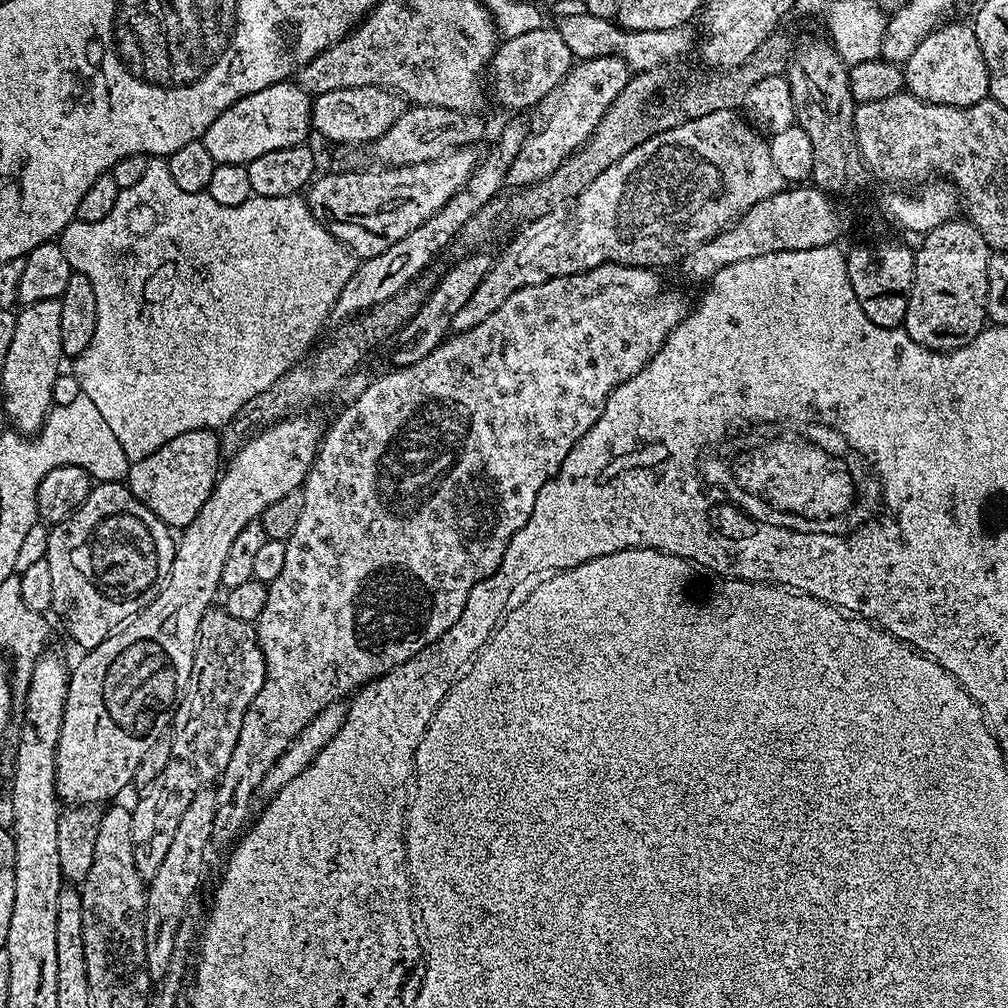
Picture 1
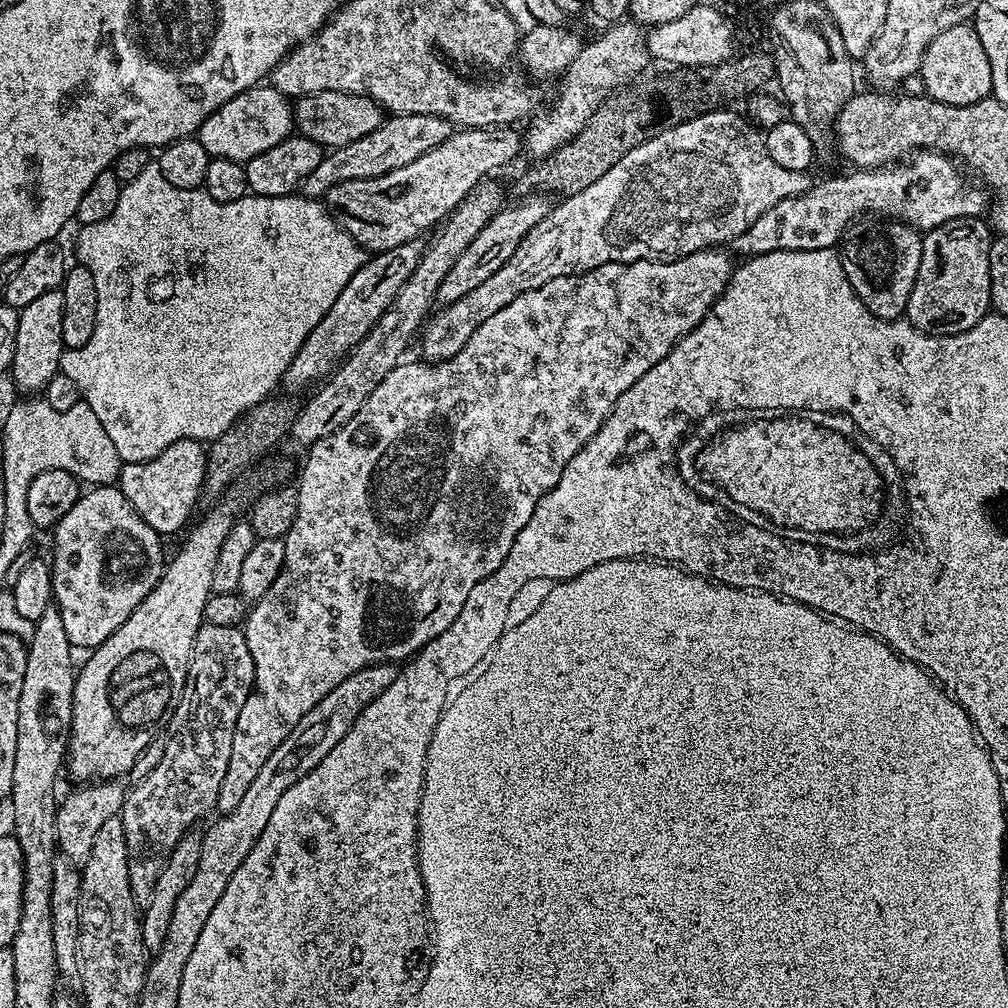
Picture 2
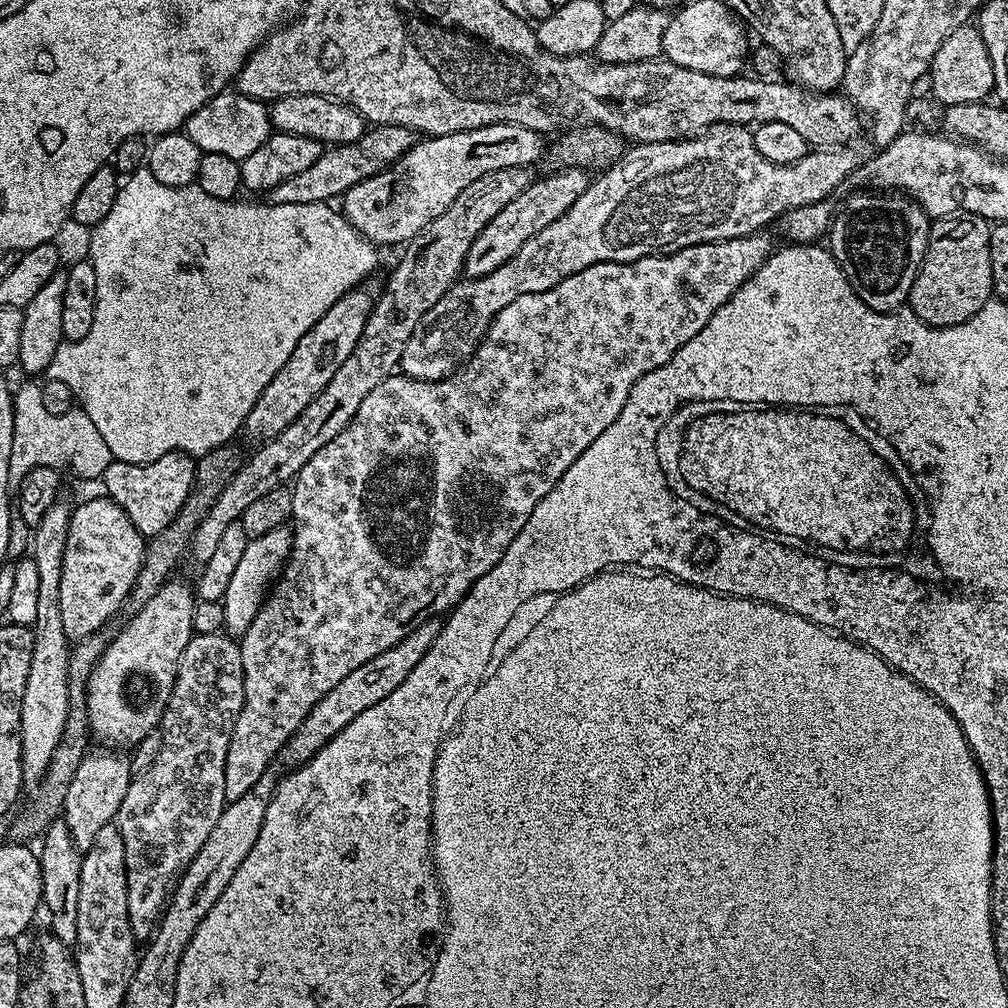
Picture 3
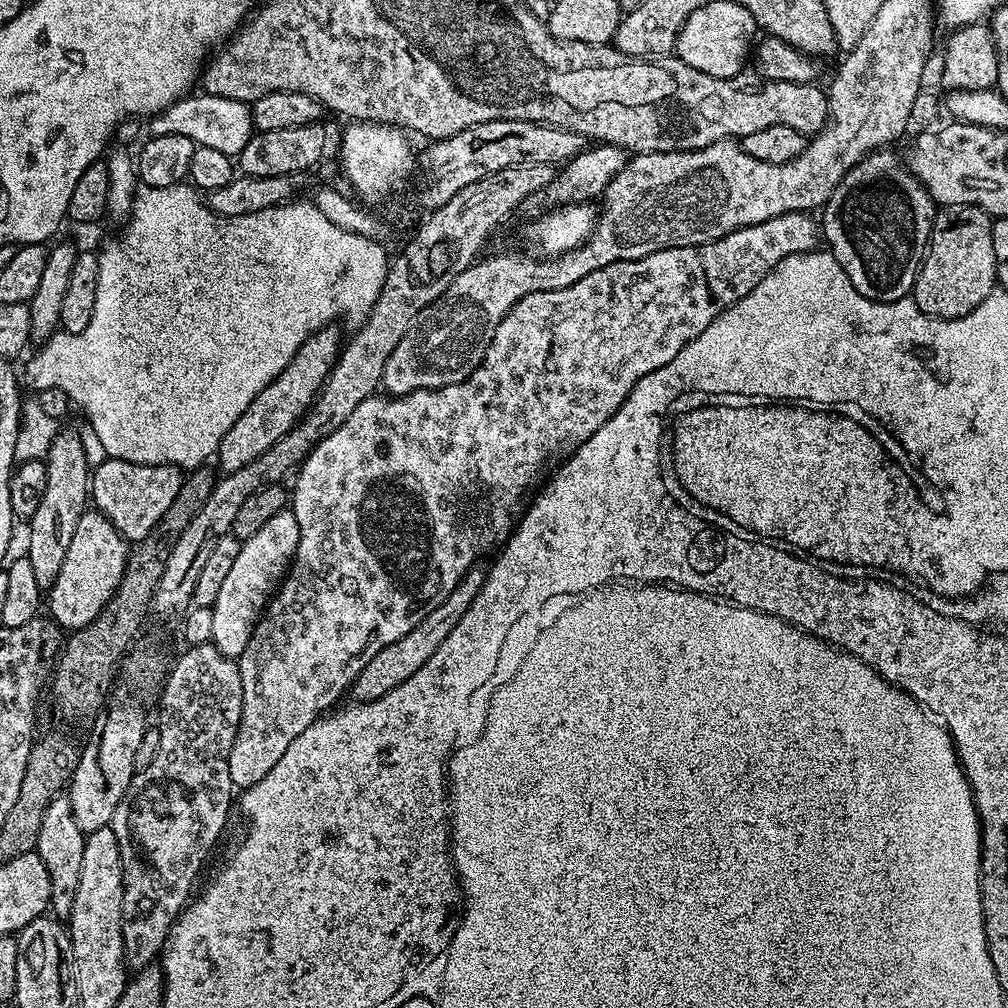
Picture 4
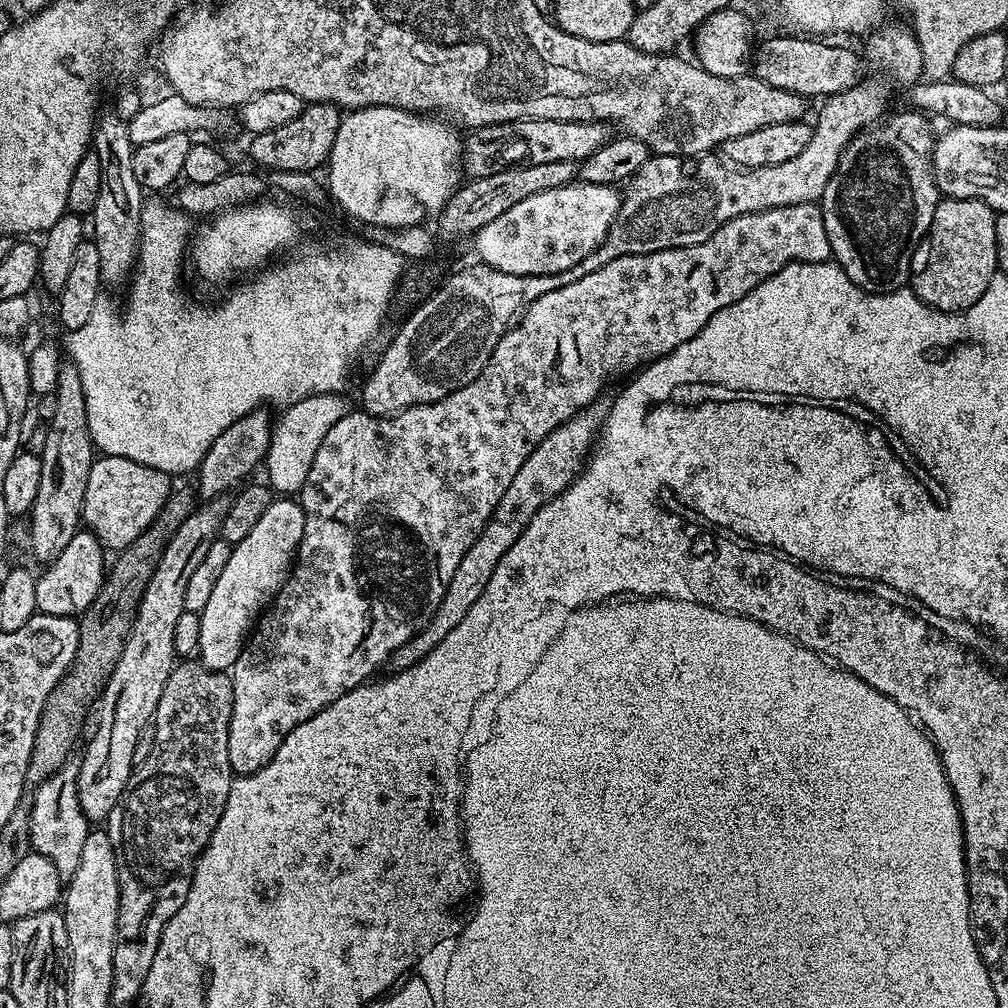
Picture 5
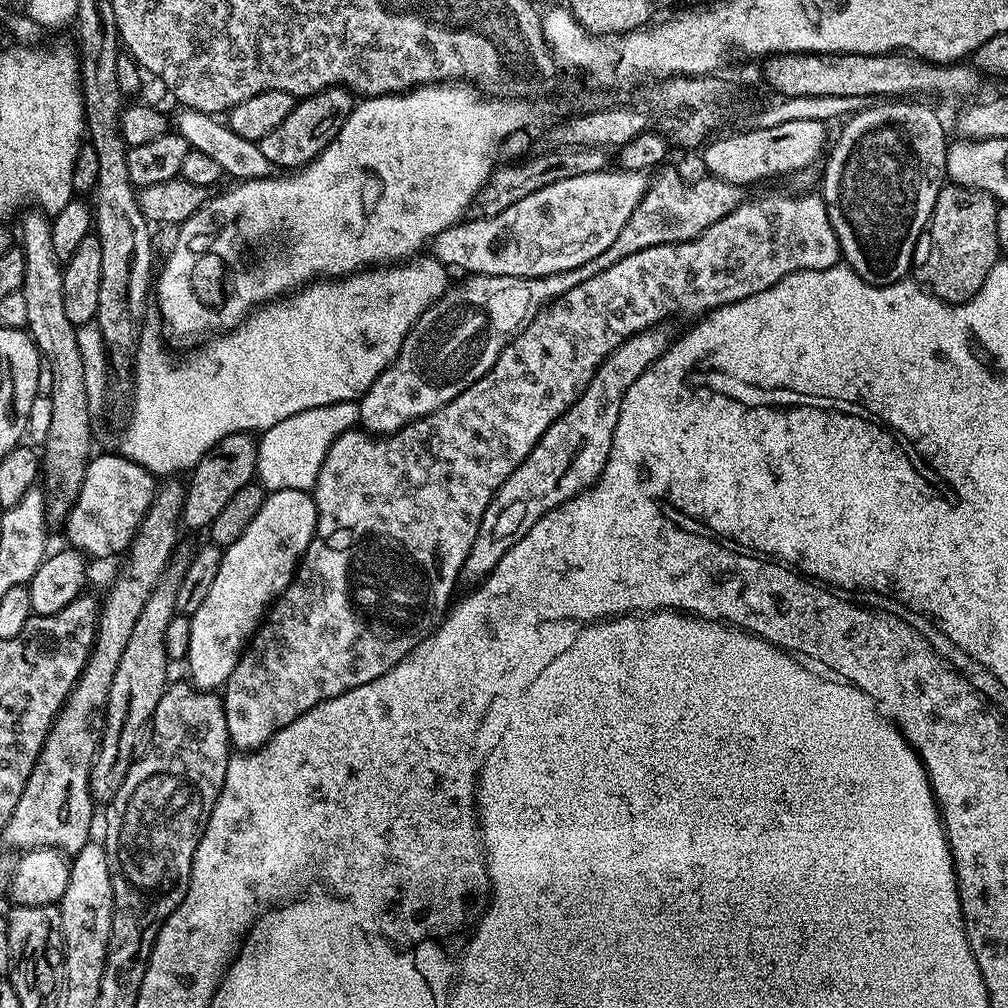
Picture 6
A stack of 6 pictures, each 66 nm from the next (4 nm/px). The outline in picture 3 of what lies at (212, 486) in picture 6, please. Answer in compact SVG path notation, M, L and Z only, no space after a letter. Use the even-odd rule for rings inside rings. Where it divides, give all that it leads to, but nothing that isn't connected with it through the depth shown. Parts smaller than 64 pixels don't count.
M368 286L350 289L345 296L338 298L338 302L334 302L334 306L330 306L330 310L326 310L326 314L322 314L322 318L318 318L318 322L314 322L314 326L310 326L310 330L306 330L306 334L302 334L302 338L298 338L294 354L286 358L286 366L270 378L266 390L262 390L258 402L254 402L250 414L246 414L243 435L248 435L255 442L274 439L286 430L286 426L290 426L290 422L294 422L294 418L298 418L298 414L302 414L302 410L306 410L306 406L310 406L310 402L314 402L314 398L318 398L318 394L322 394L322 390L326 390L326 382L334 378L342 362L350 358L358 338L362 338L362 330L366 330L376 297L377 293L371 292Z

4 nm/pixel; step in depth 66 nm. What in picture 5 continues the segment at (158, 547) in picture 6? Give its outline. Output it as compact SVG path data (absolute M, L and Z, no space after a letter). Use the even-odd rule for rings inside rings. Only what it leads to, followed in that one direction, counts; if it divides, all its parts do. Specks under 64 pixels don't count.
M66 763L50 778L46 778L46 782L39 784L30 796L32 852L37 856L50 858L64 882L71 880L74 870L78 870L78 862L82 859L82 845L90 831L90 821L86 814L82 814L82 802L78 800L79 774L79 763Z

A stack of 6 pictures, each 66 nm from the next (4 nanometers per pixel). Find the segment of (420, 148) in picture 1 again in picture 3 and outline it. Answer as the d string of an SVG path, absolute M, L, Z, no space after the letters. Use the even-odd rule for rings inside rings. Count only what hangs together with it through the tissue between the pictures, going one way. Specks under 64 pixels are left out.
M381 124L372 126L349 144L334 144L325 147L323 154L306 170L294 174L294 178L286 178L286 182L278 182L278 186L271 188L266 194L270 204L322 204L332 202L343 197L350 186L362 183L366 178L376 176L385 168L396 163L401 156L405 156L418 139L417 133L411 128Z

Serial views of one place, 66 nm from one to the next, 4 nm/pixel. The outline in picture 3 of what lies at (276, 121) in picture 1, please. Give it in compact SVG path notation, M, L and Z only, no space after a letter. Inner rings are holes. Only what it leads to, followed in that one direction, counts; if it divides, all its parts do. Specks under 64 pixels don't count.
M225 90L204 103L184 124L183 131L190 138L190 142L200 148L201 153L226 154L226 158L242 161L254 154L254 150L258 150L258 146L266 142L274 129L272 113L265 101L244 96L238 90Z

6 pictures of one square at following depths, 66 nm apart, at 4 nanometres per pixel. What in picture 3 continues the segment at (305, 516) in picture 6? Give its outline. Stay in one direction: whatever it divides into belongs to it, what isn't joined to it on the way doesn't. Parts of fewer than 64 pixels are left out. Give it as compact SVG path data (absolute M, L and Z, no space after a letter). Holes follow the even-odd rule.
M287 527L270 530L261 537L249 539L246 550L242 553L242 559L238 567L230 577L230 586L226 586L226 594L223 598L224 628L233 637L243 636L245 630L254 622L254 614L263 606L265 598L272 591L279 575L288 562L288 556L292 552L292 533Z

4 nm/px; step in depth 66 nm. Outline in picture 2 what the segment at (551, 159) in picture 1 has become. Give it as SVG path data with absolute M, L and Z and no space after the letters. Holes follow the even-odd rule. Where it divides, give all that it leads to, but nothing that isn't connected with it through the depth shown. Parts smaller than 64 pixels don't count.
M621 22L603 29L597 40L581 47L578 58L562 74L559 81L560 93L556 101L545 112L531 117L532 125L526 132L526 148L532 151L532 160L539 162L557 152L567 140L574 138L590 122L590 118L617 90L635 81L640 71L650 64L648 48L645 44L646 32L635 22Z

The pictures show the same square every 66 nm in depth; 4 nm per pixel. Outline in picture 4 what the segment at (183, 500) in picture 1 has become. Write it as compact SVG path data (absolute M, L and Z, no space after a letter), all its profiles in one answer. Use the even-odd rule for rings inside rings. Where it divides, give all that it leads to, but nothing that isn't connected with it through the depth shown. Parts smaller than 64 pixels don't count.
M107 458L91 473L90 500L95 511L101 512L124 535L125 540L135 542L146 538L146 534L150 534L150 530L154 530L158 518L162 518L162 514L166 514L170 502L174 502L174 498L177 497L184 477L185 473L181 469L175 468L173 464L135 464L125 460Z

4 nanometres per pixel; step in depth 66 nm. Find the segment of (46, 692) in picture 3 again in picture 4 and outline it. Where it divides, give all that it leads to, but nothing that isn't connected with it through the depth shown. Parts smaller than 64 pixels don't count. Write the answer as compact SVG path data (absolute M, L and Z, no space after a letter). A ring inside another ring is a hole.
M60 430L46 457L46 490L42 490L42 498L26 524L26 528L29 528L26 555L40 589L47 590L54 586L58 570L62 570L62 562L66 562L66 550L70 550L74 530L78 530L78 522L84 517L89 504L90 465L80 441L80 433Z

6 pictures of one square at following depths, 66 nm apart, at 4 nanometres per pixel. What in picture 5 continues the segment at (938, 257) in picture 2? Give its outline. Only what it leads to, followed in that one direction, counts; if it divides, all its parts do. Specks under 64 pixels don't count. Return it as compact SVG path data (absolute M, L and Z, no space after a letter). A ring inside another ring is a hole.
M944 198L934 210L927 237L928 261L914 276L914 291L924 304L939 312L961 313L974 306L986 286L997 275L994 222L997 213L986 202L974 198Z

